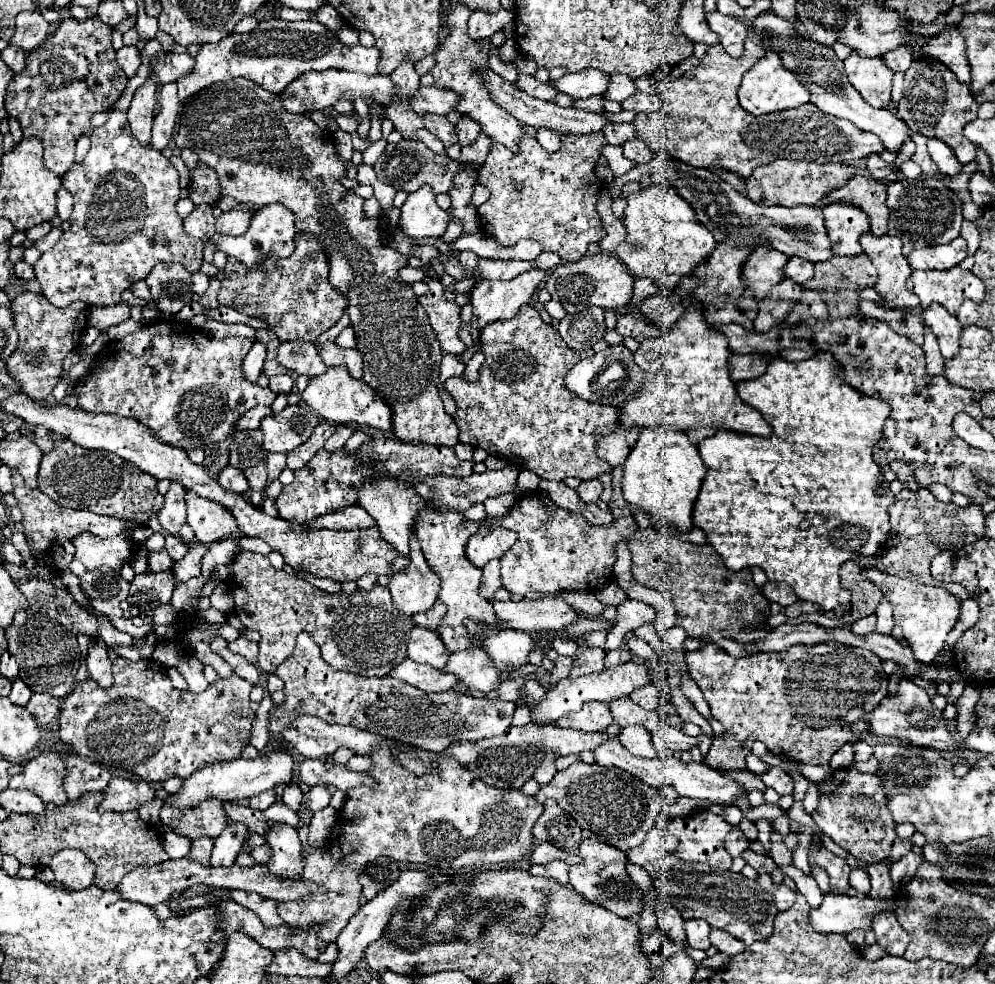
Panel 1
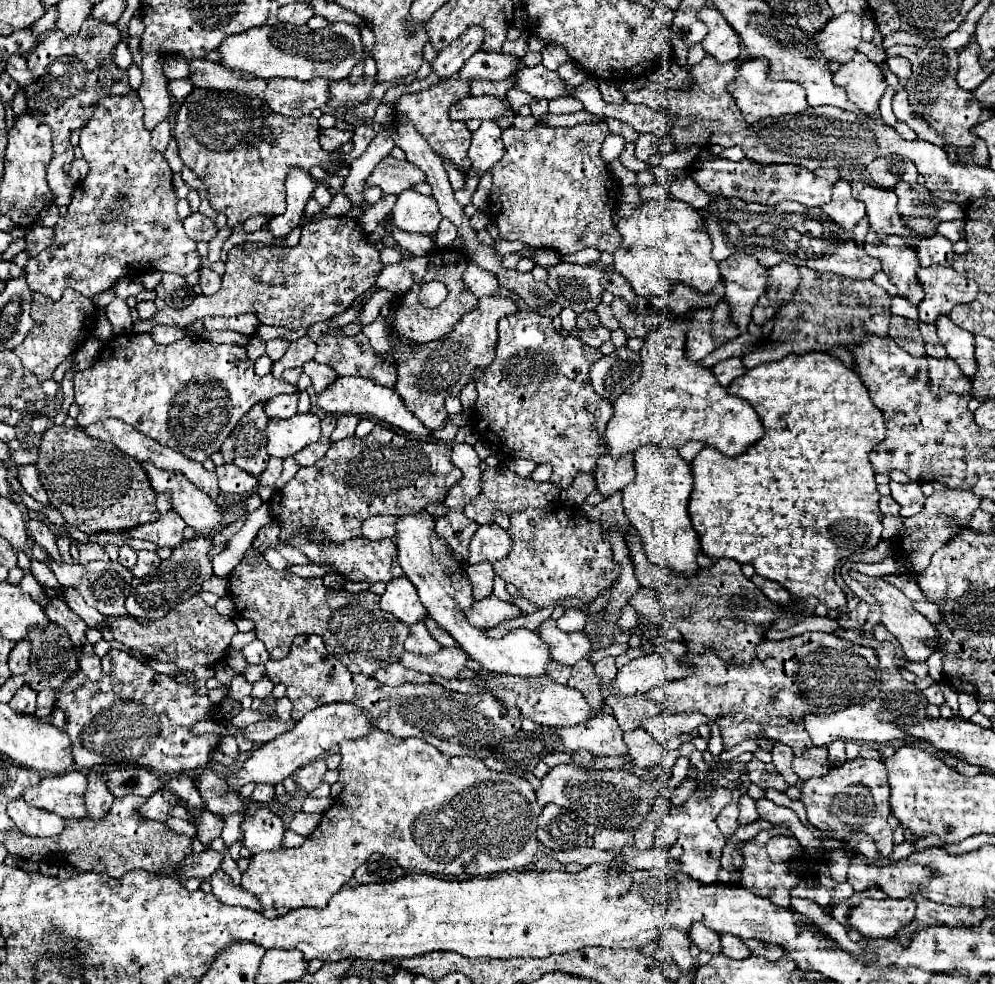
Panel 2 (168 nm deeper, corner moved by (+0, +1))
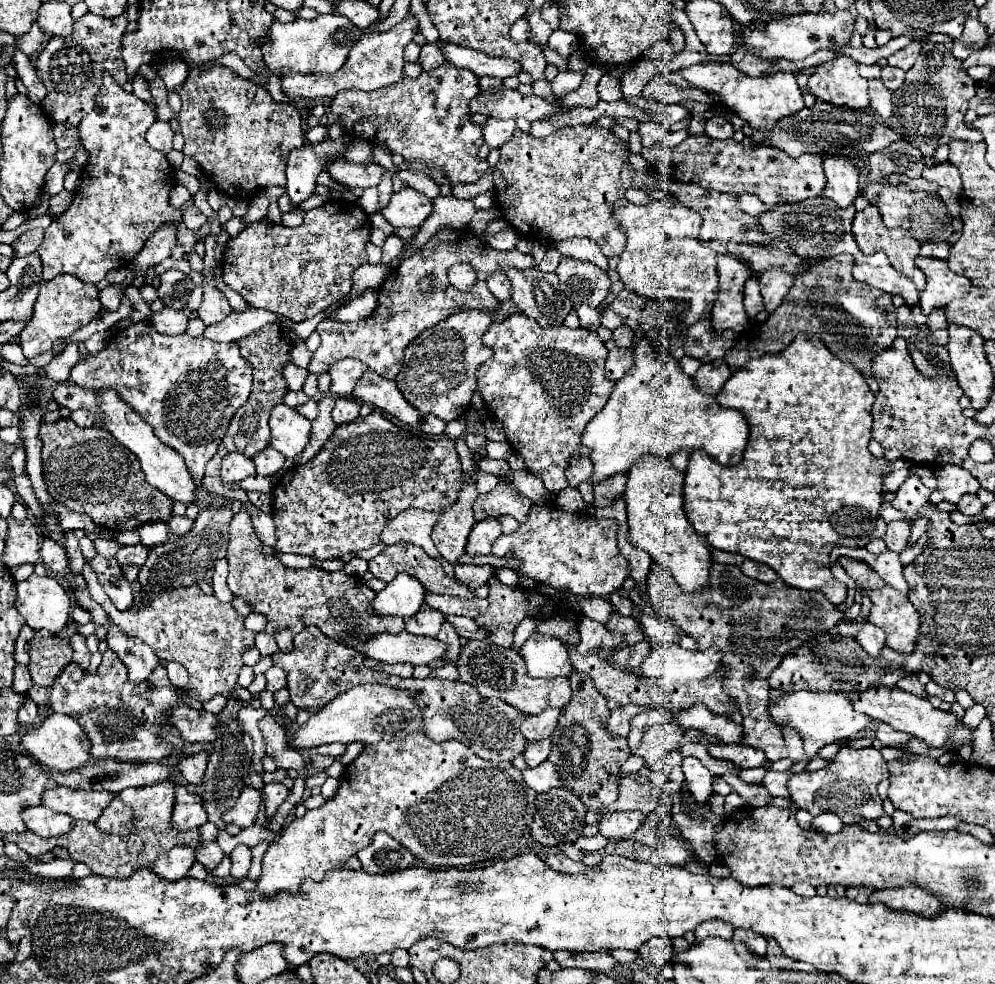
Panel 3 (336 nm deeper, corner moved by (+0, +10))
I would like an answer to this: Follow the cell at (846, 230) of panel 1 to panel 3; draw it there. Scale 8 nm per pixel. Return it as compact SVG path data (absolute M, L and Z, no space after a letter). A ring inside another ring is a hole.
M833 156L823 162L827 188L823 190L825 198L831 198L837 206L847 208L859 196L859 170L843 156Z

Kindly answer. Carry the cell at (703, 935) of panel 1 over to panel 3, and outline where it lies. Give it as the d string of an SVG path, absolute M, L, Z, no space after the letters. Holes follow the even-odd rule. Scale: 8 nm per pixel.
M707 920L703 924L699 924L699 928L695 930L697 940L705 940L709 936L719 936L719 938L731 938L733 936L733 928L723 922L723 920Z

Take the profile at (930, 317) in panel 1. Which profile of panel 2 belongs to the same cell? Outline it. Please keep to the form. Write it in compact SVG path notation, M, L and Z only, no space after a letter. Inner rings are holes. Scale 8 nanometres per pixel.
M941 315L935 325L937 325L937 333L939 333L943 347L947 349L949 359L953 359L959 365L961 373L967 379L973 379L977 373L975 335L957 327L947 315Z

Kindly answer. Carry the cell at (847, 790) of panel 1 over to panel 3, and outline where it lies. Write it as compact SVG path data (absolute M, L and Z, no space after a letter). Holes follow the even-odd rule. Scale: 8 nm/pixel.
M841 746L833 762L829 762L823 770L811 774L795 774L789 780L789 794L795 804L807 810L811 816L819 816L823 812L837 814L843 824L855 824L857 818L879 820L883 812L883 800L877 794L877 784L889 778L887 764L879 750L875 748L849 748Z

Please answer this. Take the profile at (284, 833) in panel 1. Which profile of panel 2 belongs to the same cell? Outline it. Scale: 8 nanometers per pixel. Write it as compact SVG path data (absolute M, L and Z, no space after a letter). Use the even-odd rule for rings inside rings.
M255 801L247 805L247 815L243 817L243 845L253 855L279 849L283 833L283 821L275 813L263 805L255 805Z

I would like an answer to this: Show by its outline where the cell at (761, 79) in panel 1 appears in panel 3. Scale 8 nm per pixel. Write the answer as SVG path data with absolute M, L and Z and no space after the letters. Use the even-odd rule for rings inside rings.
M703 62L689 68L681 68L679 74L693 88L701 88L701 90L717 94L725 106L729 106L751 128L757 128L757 130L771 130L775 120L795 114L805 106L801 88L797 86L797 78L793 72L775 72L771 76L751 78L739 72L737 68L731 68L731 62Z

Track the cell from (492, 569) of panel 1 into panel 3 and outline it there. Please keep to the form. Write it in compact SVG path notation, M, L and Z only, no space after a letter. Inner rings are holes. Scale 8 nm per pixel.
M457 564L455 566L455 578L467 586L467 588L479 588L487 584L487 580L495 576L495 568L485 564L485 566L471 566L471 564Z

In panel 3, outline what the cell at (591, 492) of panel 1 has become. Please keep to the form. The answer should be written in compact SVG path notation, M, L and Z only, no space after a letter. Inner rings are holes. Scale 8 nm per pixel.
M585 456L573 458L567 468L567 480L571 488L577 488L581 482L589 482L593 476L593 462Z

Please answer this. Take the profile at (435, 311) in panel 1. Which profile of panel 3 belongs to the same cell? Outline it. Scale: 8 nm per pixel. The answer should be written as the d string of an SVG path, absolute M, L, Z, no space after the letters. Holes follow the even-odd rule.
M443 228L431 240L415 252L409 260L403 260L383 282L379 288L379 300L373 316L361 322L337 322L337 320L323 320L317 324L317 334L321 336L321 346L311 358L311 364L307 370L313 374L327 372L329 364L339 362L343 358L355 358L365 362L371 370L381 374L387 380L393 380L403 364L403 350L405 346L417 338L425 328L435 326L437 322L445 320L447 316L461 312L463 308L479 308L479 310L497 310L499 300L489 294L487 288L477 288L477 282L471 290L461 292L451 286L447 278L447 270L457 264L457 262L467 262L475 268L475 274L479 282L485 280L495 270L503 268L533 268L533 256L525 256L519 250L509 250L509 252L499 252L493 250L489 244L483 240L475 240L471 232L467 230L449 230ZM425 276L433 276L433 292L429 296L419 294L419 280Z

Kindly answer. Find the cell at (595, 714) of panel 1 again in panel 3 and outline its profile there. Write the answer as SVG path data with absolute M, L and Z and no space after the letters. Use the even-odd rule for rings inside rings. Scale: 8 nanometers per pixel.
M469 640L465 648L461 648L459 660L459 680L473 684L477 692L485 698L499 698L523 714L541 714L545 708L565 708L571 702L571 684L569 678L553 678L553 680L537 680L525 672L523 658L513 648L501 648L491 644L489 640Z

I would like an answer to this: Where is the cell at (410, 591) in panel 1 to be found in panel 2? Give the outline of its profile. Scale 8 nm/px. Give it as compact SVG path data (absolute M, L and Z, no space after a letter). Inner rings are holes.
M399 577L387 583L387 591L383 593L379 607L407 625L413 625L427 617L427 609L423 609L423 603L419 601L419 595L415 593L415 587L411 585L411 581L407 581L407 577Z

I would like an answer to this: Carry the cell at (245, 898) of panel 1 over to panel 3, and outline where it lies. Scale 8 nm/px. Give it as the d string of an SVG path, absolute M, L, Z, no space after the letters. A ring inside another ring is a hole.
M205 822L203 828L199 828L199 834L201 834L201 844L197 846L197 862L205 866L207 872L213 872L221 860L223 860L223 850L217 846L215 842L215 836L217 836L217 826L211 824L211 822Z

